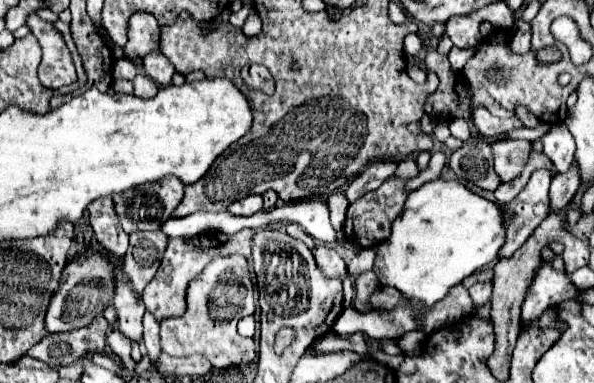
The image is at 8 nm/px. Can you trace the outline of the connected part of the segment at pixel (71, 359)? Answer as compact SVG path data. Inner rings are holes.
M97 315L91 325L65 331L65 333L49 333L45 335L33 349L29 349L29 357L37 357L37 361L45 361L51 367L57 365L73 365L87 353L101 353L105 349L109 323L103 315Z

